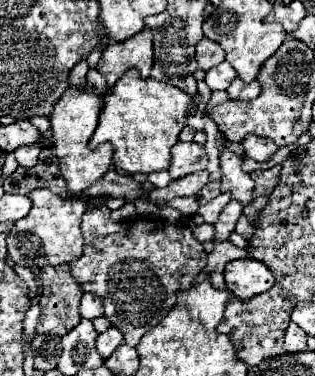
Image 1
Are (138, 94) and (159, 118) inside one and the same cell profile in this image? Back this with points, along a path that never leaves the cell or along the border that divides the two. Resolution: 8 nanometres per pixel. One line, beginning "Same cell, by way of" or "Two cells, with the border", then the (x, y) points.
Same cell, by way of (152, 107)

